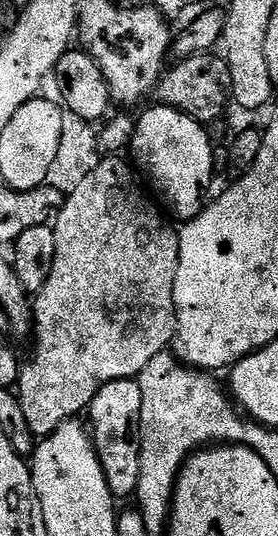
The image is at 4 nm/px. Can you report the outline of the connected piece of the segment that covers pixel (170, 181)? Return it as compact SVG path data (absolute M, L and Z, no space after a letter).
M157 105L137 117L130 152L151 181L157 203L184 224L205 209L204 198L214 178L214 150L203 123L173 106Z

